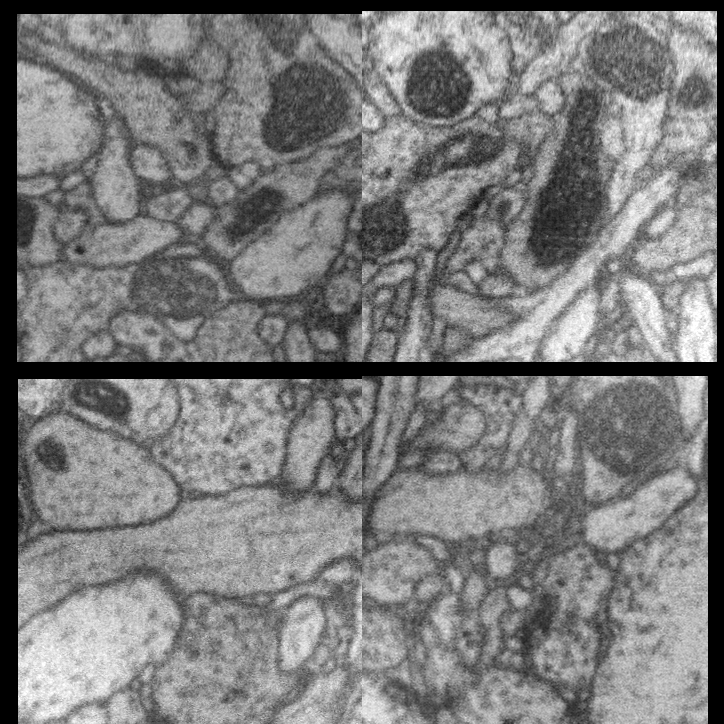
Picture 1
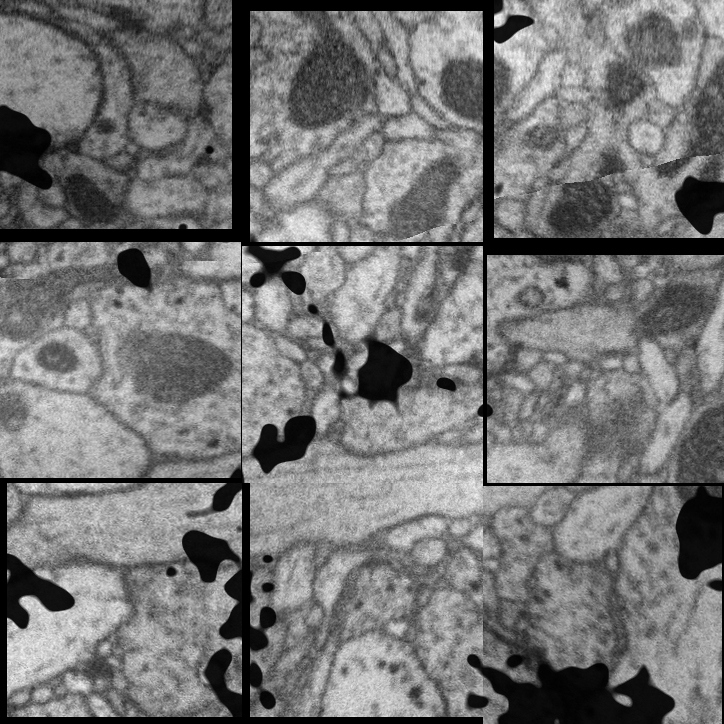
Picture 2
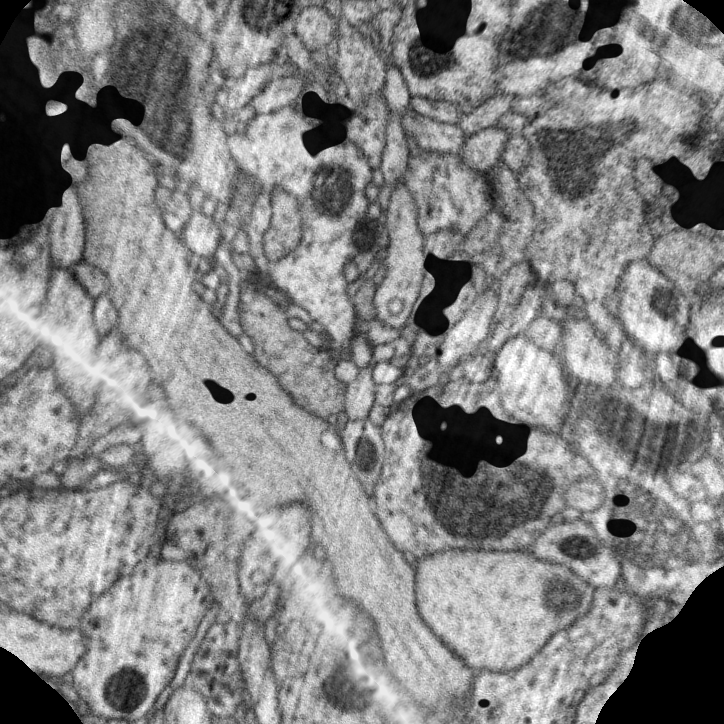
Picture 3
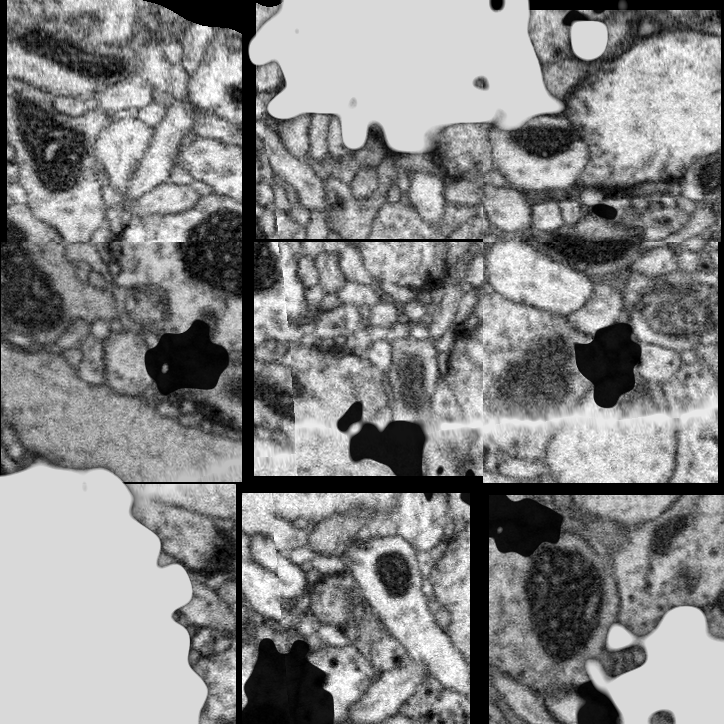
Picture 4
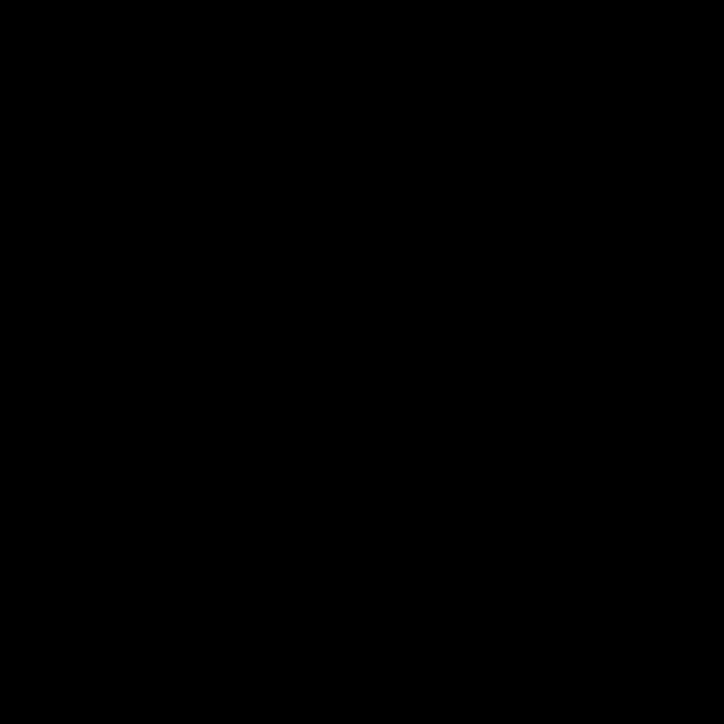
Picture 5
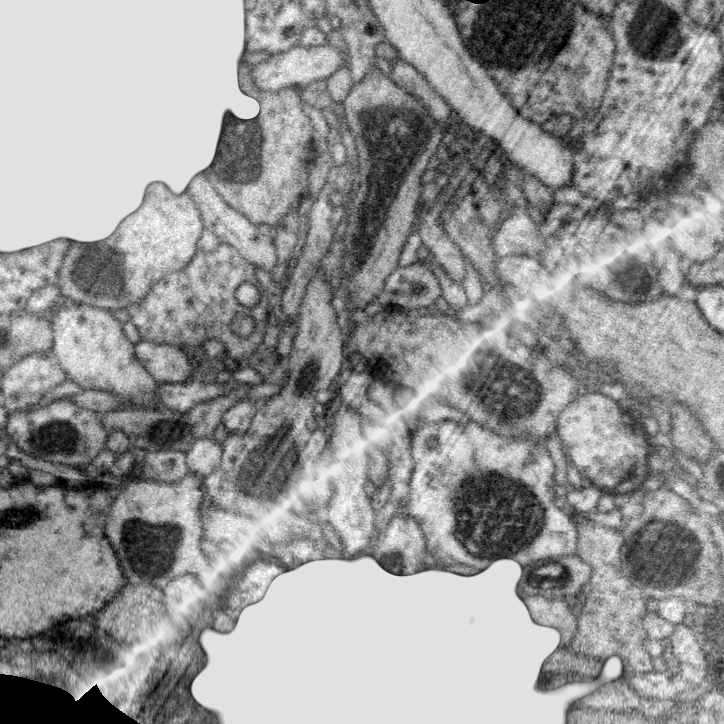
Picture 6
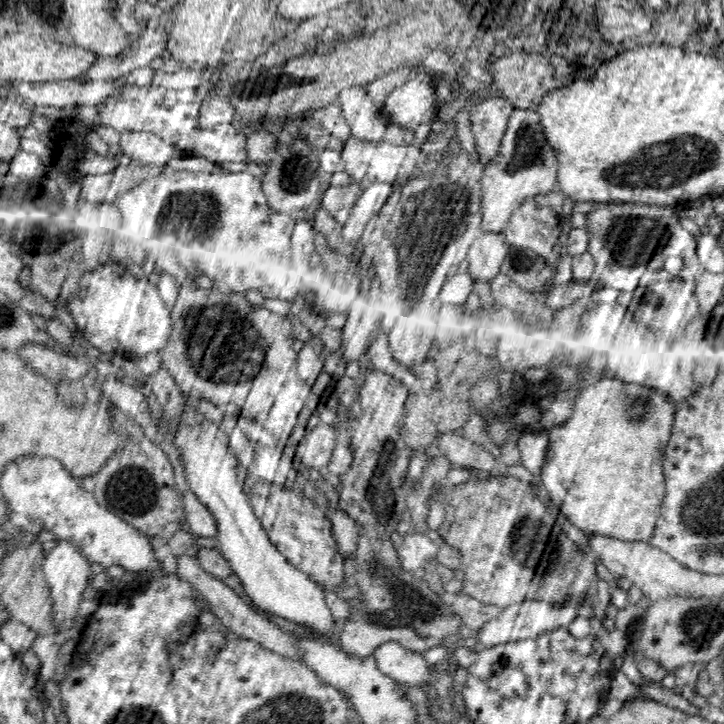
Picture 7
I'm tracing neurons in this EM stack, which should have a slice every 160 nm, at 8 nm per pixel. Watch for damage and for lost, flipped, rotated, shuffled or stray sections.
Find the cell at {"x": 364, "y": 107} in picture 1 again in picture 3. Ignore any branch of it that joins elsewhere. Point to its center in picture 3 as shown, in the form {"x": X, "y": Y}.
{"x": 440, "y": 137}

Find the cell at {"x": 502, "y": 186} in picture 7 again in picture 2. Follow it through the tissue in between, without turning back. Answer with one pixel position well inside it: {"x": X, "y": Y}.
{"x": 152, "y": 129}

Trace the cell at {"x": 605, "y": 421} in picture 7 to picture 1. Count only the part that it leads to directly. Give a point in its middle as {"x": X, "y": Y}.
{"x": 79, "y": 479}

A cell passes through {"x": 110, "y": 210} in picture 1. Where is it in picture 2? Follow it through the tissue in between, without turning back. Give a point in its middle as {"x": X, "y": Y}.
{"x": 107, "y": 136}

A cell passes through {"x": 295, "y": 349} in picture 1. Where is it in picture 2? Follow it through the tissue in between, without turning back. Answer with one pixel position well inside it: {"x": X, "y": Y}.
{"x": 272, "y": 303}

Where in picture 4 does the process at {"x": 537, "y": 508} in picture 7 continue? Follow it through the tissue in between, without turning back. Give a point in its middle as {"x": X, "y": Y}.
{"x": 545, "y": 609}

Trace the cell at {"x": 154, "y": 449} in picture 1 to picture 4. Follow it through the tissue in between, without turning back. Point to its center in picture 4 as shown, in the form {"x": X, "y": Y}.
{"x": 502, "y": 371}

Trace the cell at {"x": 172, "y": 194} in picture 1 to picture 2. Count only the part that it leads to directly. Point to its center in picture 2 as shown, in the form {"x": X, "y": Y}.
{"x": 199, "y": 134}

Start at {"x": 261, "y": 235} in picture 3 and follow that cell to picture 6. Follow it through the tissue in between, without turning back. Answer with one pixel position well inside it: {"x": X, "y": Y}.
{"x": 486, "y": 501}

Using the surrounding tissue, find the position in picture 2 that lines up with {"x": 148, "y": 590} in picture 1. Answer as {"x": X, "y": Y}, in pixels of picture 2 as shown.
{"x": 119, "y": 555}

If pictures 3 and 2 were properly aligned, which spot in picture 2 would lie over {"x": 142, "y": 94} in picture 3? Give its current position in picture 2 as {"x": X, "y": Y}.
{"x": 679, "y": 319}

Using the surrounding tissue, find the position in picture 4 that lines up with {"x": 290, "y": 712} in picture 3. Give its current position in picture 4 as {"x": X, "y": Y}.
{"x": 538, "y": 694}

